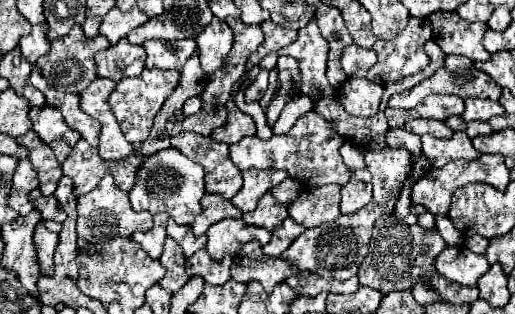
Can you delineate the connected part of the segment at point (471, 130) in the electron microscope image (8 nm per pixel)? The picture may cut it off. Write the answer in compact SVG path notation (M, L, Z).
M475 121L475 123L467 123L467 129L465 129L465 133L473 139L473 137L477 137L477 135L489 135L493 129L491 129L491 125L489 123L479 123L479 121Z

